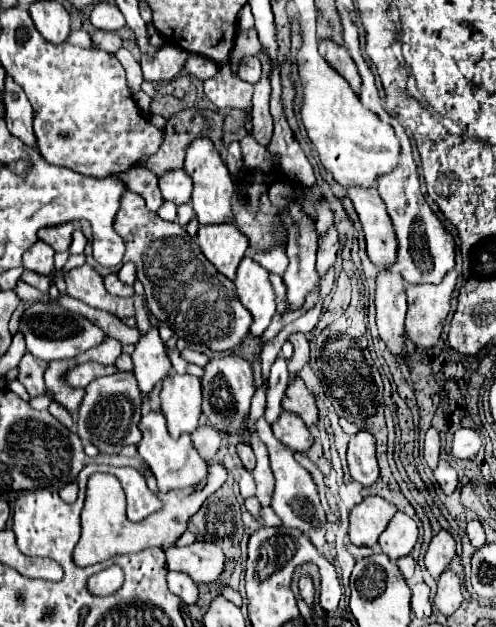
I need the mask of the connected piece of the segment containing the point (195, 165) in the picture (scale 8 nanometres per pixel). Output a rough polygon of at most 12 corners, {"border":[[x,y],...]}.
{"border":[[194,140],[184,170],[200,224],[232,222],[234,180],[214,144]]}

